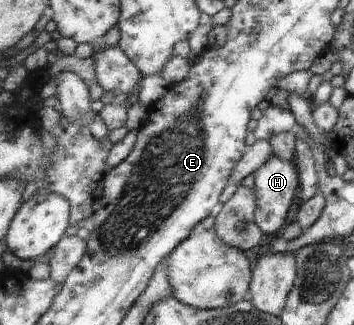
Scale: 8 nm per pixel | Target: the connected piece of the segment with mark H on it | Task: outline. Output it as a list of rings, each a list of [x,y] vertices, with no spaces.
[[[275,154],[263,164],[261,169],[254,173],[255,190],[259,202],[258,222],[266,234],[273,233],[275,235],[285,227],[289,211],[291,211],[295,199],[299,196],[302,189],[302,177],[300,171],[297,171],[297,167],[295,167],[296,164],[297,161],[292,162]]]

